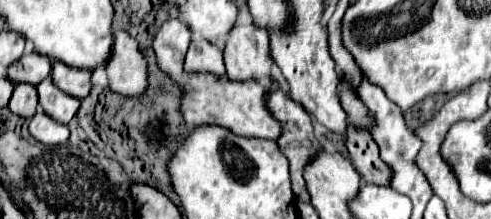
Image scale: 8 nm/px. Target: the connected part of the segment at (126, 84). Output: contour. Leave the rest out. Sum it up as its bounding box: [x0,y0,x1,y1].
[106,31,148,97]

